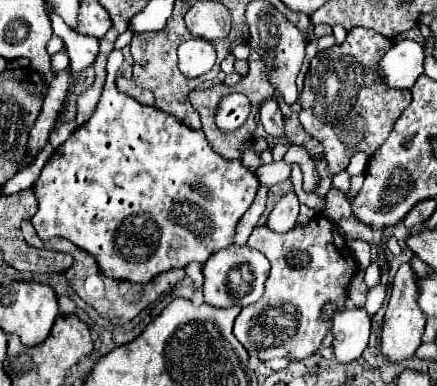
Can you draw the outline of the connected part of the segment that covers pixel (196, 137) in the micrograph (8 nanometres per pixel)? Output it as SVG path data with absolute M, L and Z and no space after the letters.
M114 50L110 56L108 56L108 64L106 64L106 84L104 84L104 92L102 92L102 98L92 114L92 118L84 124L84 126L78 126L72 136L54 150L54 154L50 156L50 160L46 162L46 166L42 168L40 172L40 178L36 180L34 184L34 194L36 194L36 200L38 200L38 210L36 214L30 218L36 234L40 240L50 240L50 238L66 238L70 240L72 244L76 244L80 250L86 250L90 252L102 274L108 276L108 278L114 278L114 280L130 280L130 282L140 282L140 284L146 284L150 282L154 276L166 272L166 270L172 270L172 268L184 268L188 262L200 262L204 264L216 250L220 248L226 248L228 244L232 244L232 236L236 234L236 224L238 220L242 218L242 214L250 208L254 196L256 196L256 190L260 186L256 174L248 168L244 168L238 160L226 160L222 158L220 154L216 154L212 150L212 146L208 144L206 136L202 130L192 130L188 126L184 126L176 116L172 114L166 114L154 106L144 106L144 104L138 104L136 100L132 100L130 96L118 92L114 80L116 80L116 72L118 68L122 66L124 62L124 56L122 56L122 50Z

